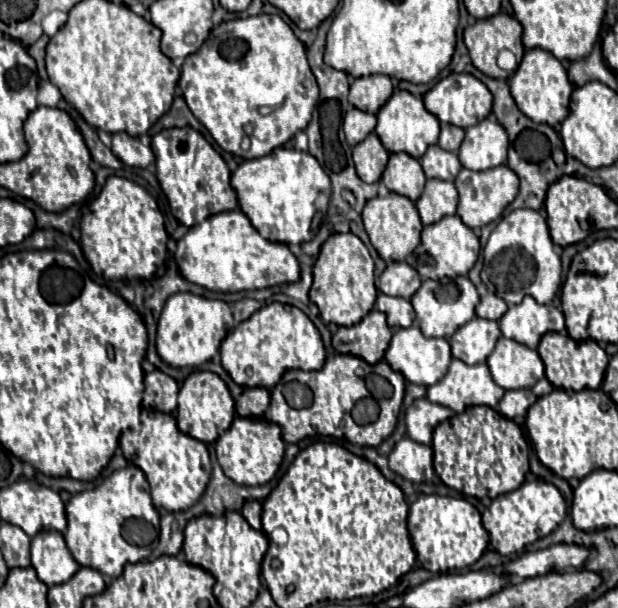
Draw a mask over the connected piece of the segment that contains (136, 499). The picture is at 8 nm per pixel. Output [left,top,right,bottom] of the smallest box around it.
[64,464,160,578]

